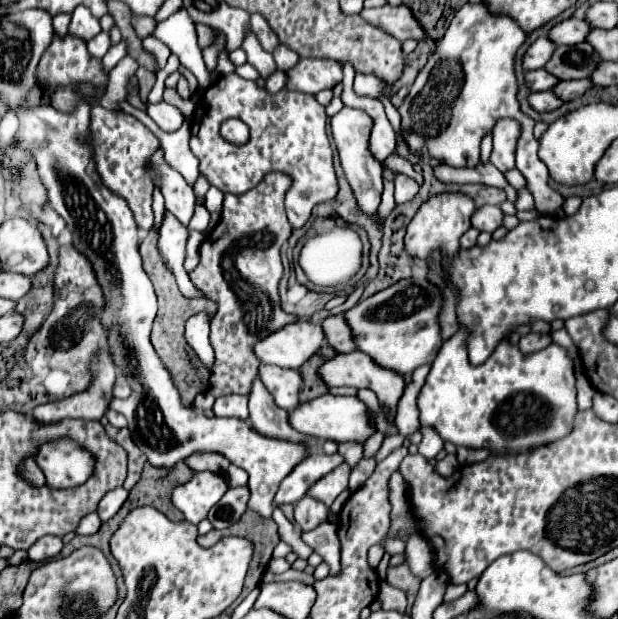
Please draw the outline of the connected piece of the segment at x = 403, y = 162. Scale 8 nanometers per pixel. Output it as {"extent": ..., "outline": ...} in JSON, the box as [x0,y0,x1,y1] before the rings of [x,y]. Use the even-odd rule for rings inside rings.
{"extent":[384,154,421,184],"outline":[[[390,154],[384,162],[387,168],[391,168],[393,172],[409,174],[409,176],[413,176],[413,178],[421,184],[421,174],[417,174],[417,172],[413,170],[413,165],[409,164],[407,159],[396,154]]]}

